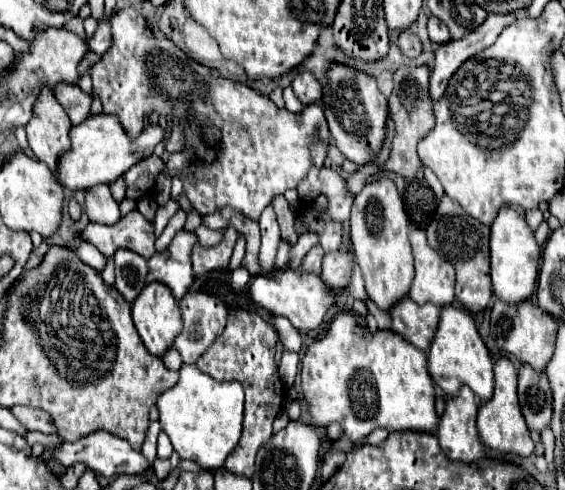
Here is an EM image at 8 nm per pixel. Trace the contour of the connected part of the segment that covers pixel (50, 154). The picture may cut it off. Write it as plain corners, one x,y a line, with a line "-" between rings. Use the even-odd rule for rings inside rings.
45,85
37,97
33,107
33,117
27,123
27,139
35,157
43,161
51,171
57,167
57,159
63,149
69,149
69,129
71,121
67,113
63,113
59,101
55,101
55,93
49,85

